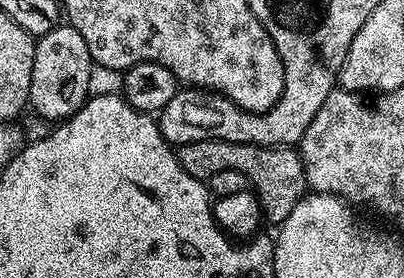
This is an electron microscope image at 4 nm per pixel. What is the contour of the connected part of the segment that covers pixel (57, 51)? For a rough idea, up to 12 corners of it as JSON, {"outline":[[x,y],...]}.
{"outline":[[69,25],[37,36],[29,106],[65,121],[91,98],[92,60]]}

